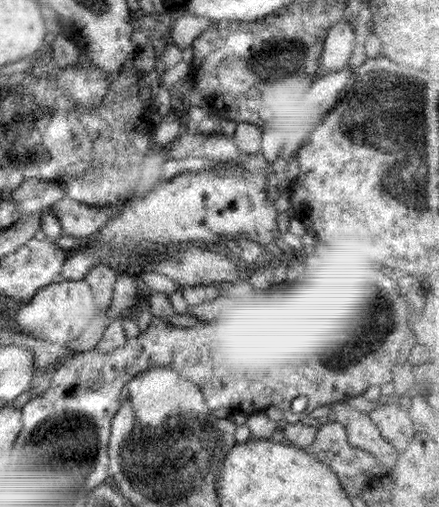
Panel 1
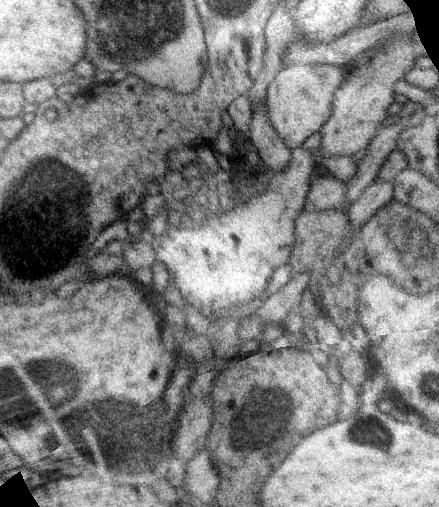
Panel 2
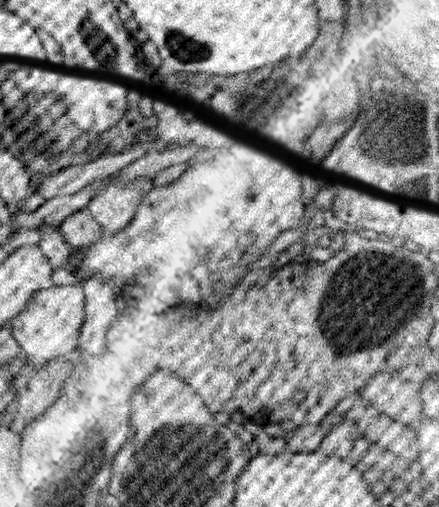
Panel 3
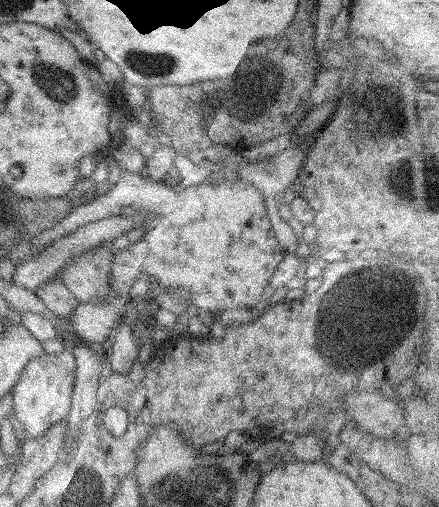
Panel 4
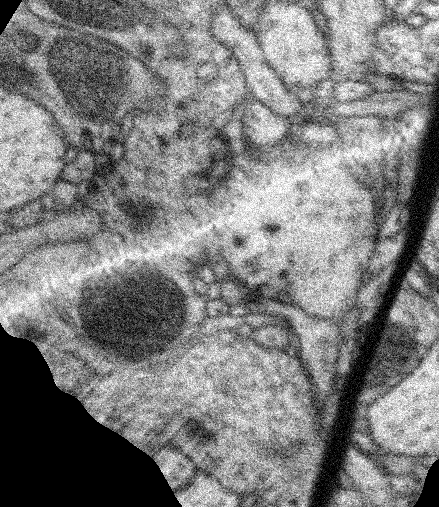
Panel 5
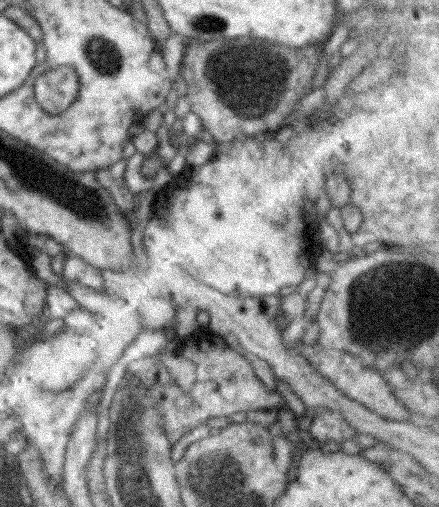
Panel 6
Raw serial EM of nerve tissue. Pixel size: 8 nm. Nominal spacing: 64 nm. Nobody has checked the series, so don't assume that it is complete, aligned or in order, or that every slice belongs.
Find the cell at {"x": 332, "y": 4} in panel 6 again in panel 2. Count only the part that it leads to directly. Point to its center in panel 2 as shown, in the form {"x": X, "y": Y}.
{"x": 352, "y": 483}

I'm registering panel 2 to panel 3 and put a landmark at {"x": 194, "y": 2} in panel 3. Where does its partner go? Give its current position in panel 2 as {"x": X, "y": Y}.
{"x": 375, "y": 479}

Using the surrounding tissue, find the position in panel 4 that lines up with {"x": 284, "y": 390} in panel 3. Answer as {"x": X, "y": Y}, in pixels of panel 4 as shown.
{"x": 284, "y": 407}

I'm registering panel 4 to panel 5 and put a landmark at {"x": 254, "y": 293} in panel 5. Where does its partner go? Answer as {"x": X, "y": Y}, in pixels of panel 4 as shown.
{"x": 283, "y": 252}

